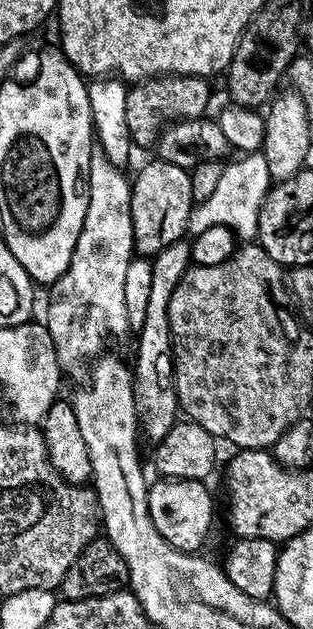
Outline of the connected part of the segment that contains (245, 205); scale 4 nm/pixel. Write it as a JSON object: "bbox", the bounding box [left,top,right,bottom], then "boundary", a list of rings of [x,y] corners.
{"bbox":[188,152,273,243],"boundary":[[[263,152],[251,154],[252,165],[225,164],[222,179],[218,188],[210,199],[199,202],[193,208],[188,220],[188,233],[197,235],[210,227],[228,227],[233,230],[241,242],[248,243],[259,234],[260,208],[264,206],[264,199],[268,196],[270,186],[273,184],[270,167],[266,167]]]}

